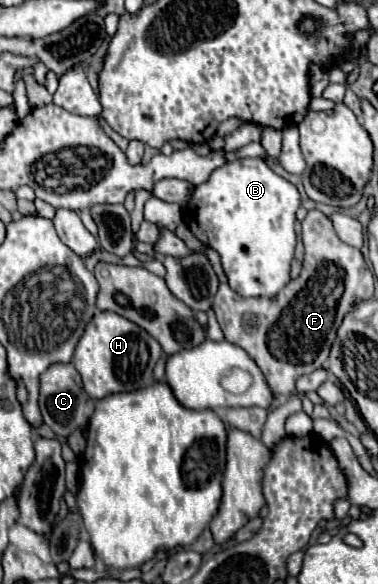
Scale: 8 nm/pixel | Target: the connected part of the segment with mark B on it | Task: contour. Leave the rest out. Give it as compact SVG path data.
M239 159L225 163L221 169L213 171L213 177L205 185L197 185L193 189L191 199L183 207L183 219L203 245L221 255L221 263L233 291L241 297L275 297L289 281L289 263L294 259L297 244L296 212L300 206L297 187L273 173L265 161Z

